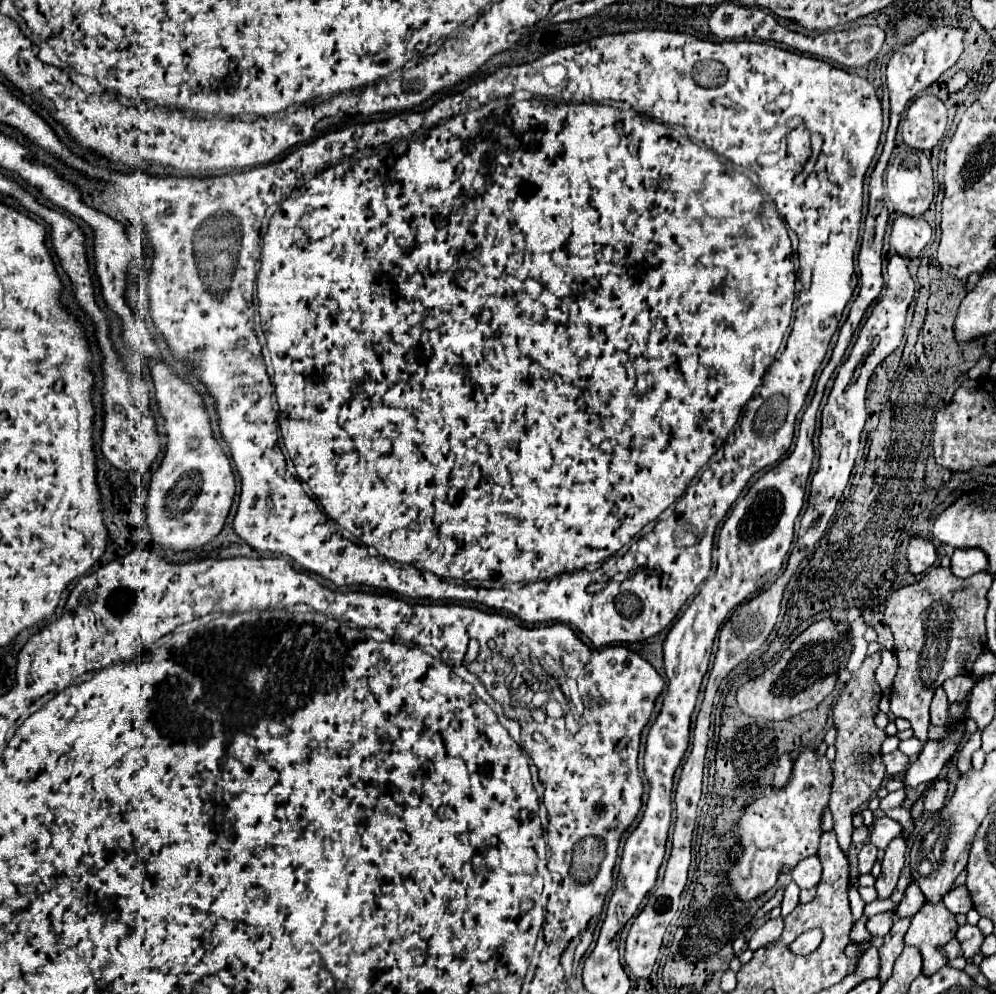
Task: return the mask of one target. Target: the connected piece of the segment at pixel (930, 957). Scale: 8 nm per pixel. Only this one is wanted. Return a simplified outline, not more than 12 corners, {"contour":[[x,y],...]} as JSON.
{"contour":[[926,900],[904,942],[920,948],[924,974],[948,962],[944,944],[958,924],[944,906]]}

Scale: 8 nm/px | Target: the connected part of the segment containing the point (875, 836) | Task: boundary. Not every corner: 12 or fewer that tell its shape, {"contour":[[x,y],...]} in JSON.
{"contour":[[882,816],[874,820],[870,842],[886,850],[902,834],[900,822]]}

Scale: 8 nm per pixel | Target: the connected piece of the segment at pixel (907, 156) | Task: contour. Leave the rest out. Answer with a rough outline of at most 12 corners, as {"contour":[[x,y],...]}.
{"contour":[[920,150],[900,152],[886,186],[898,212],[919,217],[934,200]]}

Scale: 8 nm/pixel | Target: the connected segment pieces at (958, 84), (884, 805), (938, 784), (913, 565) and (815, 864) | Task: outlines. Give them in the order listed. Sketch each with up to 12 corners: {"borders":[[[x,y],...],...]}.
{"borders":[[[960,70],[944,86],[956,94],[966,86],[968,74]],[[904,788],[880,800],[879,809],[899,807],[905,799]],[[934,780],[924,796],[924,808],[936,812],[944,806],[948,782]],[[910,538],[906,558],[910,572],[920,576],[938,556],[928,538]],[[818,856],[802,860],[792,870],[800,888],[820,882],[822,866]]]}

